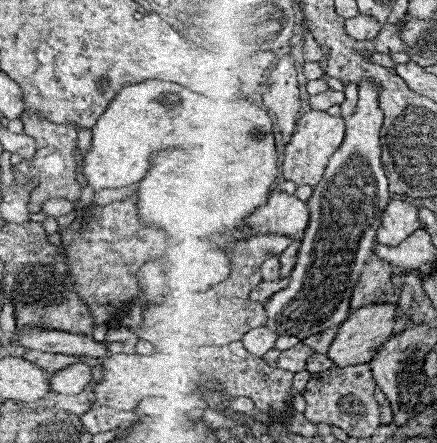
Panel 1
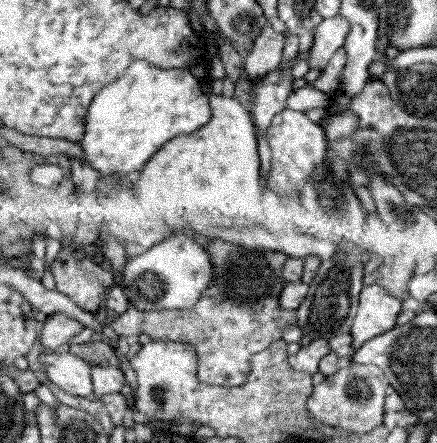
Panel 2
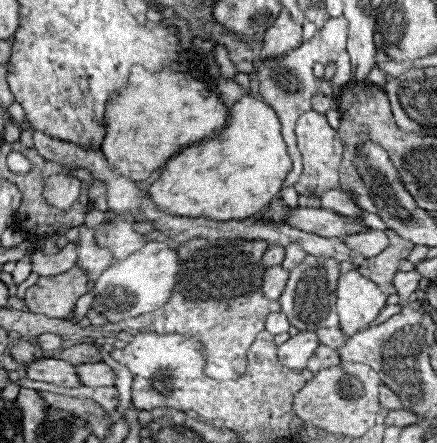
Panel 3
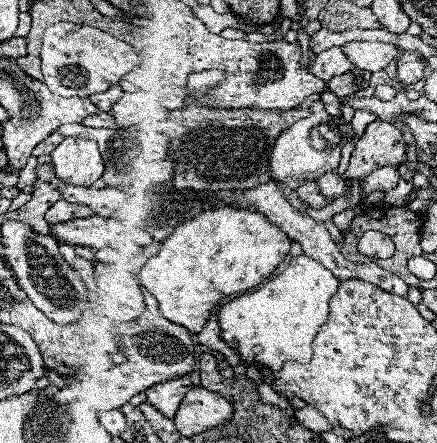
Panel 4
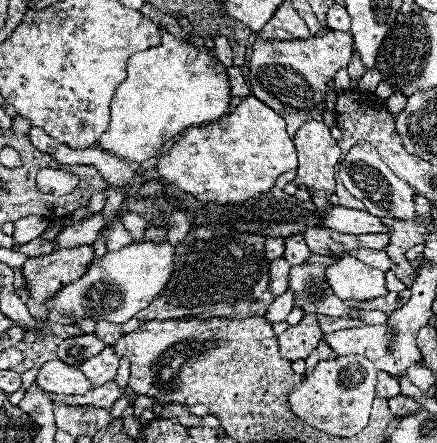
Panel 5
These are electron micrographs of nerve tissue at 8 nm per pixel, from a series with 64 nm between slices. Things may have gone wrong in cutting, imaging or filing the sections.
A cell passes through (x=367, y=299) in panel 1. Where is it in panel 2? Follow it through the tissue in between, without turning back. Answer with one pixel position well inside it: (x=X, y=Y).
(x=394, y=275)

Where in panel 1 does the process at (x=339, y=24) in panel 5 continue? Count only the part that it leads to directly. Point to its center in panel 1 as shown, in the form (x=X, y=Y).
(x=347, y=8)

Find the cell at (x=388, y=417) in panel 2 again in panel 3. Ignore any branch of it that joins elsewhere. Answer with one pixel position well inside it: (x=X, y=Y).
(x=401, y=417)

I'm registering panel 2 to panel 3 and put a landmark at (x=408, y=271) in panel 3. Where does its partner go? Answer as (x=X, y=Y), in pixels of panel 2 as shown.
(x=428, y=273)

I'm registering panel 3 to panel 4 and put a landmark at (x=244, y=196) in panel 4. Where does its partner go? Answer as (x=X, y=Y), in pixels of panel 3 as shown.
(x=199, y=229)

